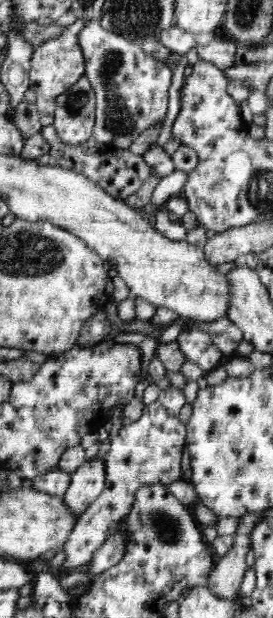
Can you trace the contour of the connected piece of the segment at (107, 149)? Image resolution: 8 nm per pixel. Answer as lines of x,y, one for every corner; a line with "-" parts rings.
53,125
43,127
41,132
50,146
48,157
56,166
85,175
118,201
124,201
126,197
135,194
142,184
154,174
153,169
144,162
143,157
139,157
129,150
124,151
112,145
102,145
97,143
93,137
82,143
81,146
70,146
62,142

